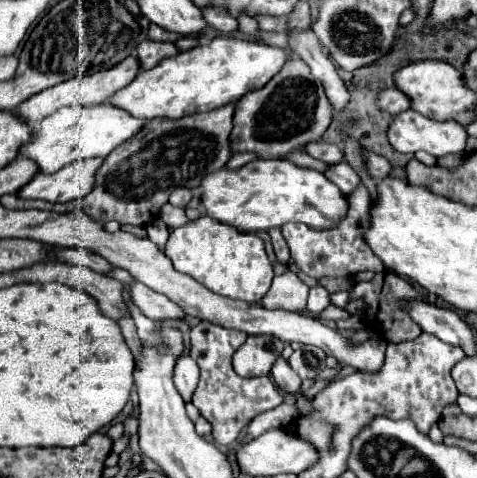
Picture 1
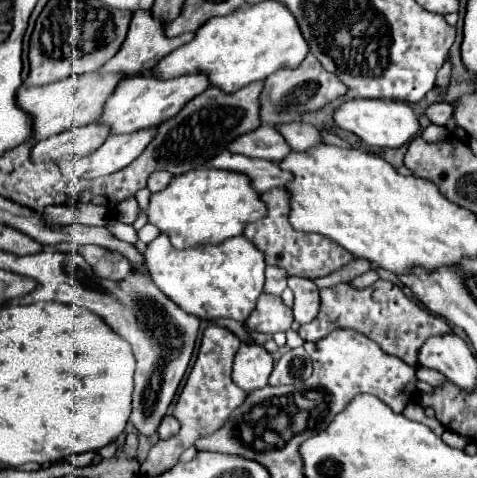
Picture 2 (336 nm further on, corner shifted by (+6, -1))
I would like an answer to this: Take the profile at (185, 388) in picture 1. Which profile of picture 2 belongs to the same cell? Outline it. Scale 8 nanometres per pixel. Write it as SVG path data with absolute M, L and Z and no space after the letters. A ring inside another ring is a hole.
M168 414L168 416L164 416L164 420L158 428L158 436L160 436L160 440L168 440L168 438L176 436L178 430L180 430L180 422L172 414Z

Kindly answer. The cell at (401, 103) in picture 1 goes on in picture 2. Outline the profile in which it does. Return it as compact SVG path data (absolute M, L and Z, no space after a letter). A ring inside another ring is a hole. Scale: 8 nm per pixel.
M434 102L430 104L426 110L424 110L424 116L434 122L434 124L446 124L450 118L452 118L452 112L454 112L454 106L448 104L448 102Z

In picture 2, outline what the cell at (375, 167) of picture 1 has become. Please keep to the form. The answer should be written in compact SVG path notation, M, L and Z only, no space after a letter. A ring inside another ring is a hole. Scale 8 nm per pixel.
M306 122L284 124L284 126L280 126L280 132L296 152L306 152L312 146L324 144L324 138L322 138L320 130L306 124Z

